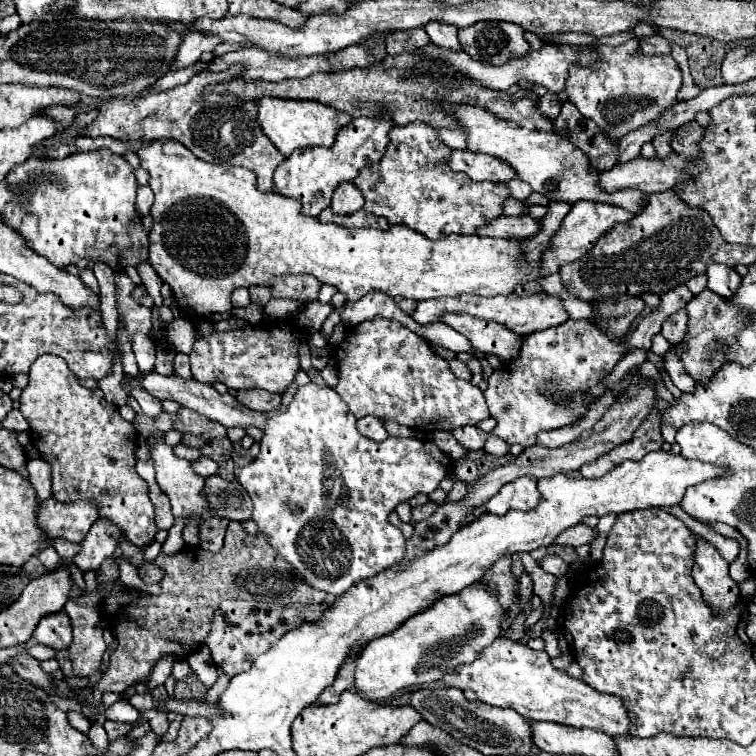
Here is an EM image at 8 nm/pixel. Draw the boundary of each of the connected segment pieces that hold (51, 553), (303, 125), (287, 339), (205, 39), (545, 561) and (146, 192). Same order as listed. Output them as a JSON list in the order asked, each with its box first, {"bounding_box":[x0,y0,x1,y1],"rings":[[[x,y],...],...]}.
[{"bounding_box":[38,546,62,572],"rings":[[[50,546],[50,548],[46,548],[42,554],[38,554],[38,560],[46,566],[46,570],[48,570],[48,572],[56,570],[56,568],[60,566],[60,562],[62,562],[62,560],[60,560],[60,556],[58,556],[58,552],[56,552],[52,546]]]},{"bounding_box":[258,98,352,156],"rings":[[[260,98],[258,100],[258,122],[264,134],[274,142],[274,146],[284,154],[290,156],[296,148],[308,146],[326,146],[330,148],[336,140],[338,130],[352,120],[350,114],[338,112],[332,106],[314,100],[282,100],[282,98]]]},{"bounding_box":[190,318,306,396],"rings":[[[292,318],[283,319],[282,322],[264,320],[246,328],[206,334],[206,338],[198,336],[190,352],[194,378],[204,384],[222,382],[230,390],[262,388],[282,396],[294,382],[296,372],[300,370],[298,348],[306,338],[303,330],[293,321]]]},{"bounding_box":[174,34,220,70],"rings":[[[186,34],[182,38],[180,52],[178,52],[176,62],[174,62],[174,70],[192,66],[194,62],[200,60],[202,52],[214,52],[214,48],[218,44],[220,44],[218,38],[214,38],[212,34]]]},{"bounding_box":[540,554,568,576],"rings":[[[554,554],[544,556],[540,560],[540,566],[542,566],[542,570],[546,570],[548,574],[554,574],[554,576],[564,576],[568,572],[568,564],[560,556],[554,556]]]},{"bounding_box":[136,186,152,216],"rings":[[[140,186],[138,188],[138,200],[136,200],[138,214],[146,216],[150,212],[150,206],[152,206],[152,190],[148,186]]]}]

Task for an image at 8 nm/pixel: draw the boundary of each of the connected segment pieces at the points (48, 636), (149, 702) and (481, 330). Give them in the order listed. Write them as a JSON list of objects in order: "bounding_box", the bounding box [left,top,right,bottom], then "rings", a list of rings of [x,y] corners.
[{"bounding_box":[32,610,72,650],"rings":[[[62,610],[58,614],[48,614],[42,618],[34,630],[32,642],[50,646],[54,650],[68,648],[72,642],[72,626],[70,626],[70,616]]]},{"bounding_box":[129,693,153,710],"rings":[[[151,693],[135,694],[129,702],[138,710],[150,710],[153,706],[153,698]]]},{"bounding_box":[444,314,522,362],"rings":[[[446,314],[444,324],[466,336],[468,342],[482,354],[494,354],[504,362],[518,358],[522,338],[504,326],[480,318],[470,318],[468,314]]]}]

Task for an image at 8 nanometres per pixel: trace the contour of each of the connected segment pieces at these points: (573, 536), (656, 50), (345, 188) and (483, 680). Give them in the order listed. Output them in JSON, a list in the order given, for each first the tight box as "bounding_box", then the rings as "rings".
[{"bounding_box":[552,524,598,548],"rings":[[[578,524],[578,526],[572,526],[570,530],[564,530],[562,534],[558,534],[558,540],[552,542],[552,546],[570,546],[570,548],[578,548],[582,544],[590,544],[594,538],[596,538],[598,532],[590,530],[588,526],[584,524]]]},{"bounding_box":[638,32,670,54],"rings":[[[658,32],[638,40],[638,54],[670,54],[670,50],[670,42]]]},{"bounding_box":[330,182,364,214],"rings":[[[342,182],[342,186],[334,190],[330,206],[336,214],[352,214],[354,210],[360,210],[364,206],[364,198],[362,192],[352,182]]]},{"bounding_box":[442,636,630,736],"rings":[[[502,636],[484,648],[472,664],[462,664],[460,668],[450,670],[442,678],[442,684],[472,690],[478,694],[480,702],[498,708],[512,708],[528,720],[548,720],[574,728],[592,728],[612,736],[630,734],[630,716],[618,696],[602,694],[590,688],[584,680],[572,678],[564,670],[556,670],[544,650],[530,650],[524,644]]]}]

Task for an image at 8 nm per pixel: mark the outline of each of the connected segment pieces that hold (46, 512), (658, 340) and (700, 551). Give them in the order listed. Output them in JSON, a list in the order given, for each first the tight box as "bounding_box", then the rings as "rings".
[{"bounding_box":[38,498,100,542],"rings":[[[48,498],[40,502],[38,524],[54,540],[66,538],[70,542],[82,542],[90,526],[100,518],[96,502],[58,502]]]},{"bounding_box":[650,334,670,356],"rings":[[[656,334],[656,336],[652,338],[652,348],[650,348],[650,352],[664,356],[664,354],[666,354],[666,350],[670,350],[668,340],[666,340],[662,334]]]},{"bounding_box":[692,540,738,614],"rings":[[[698,540],[692,576],[696,586],[702,590],[704,602],[710,606],[714,614],[732,610],[738,604],[738,584],[728,576],[726,560],[706,540]]]}]

